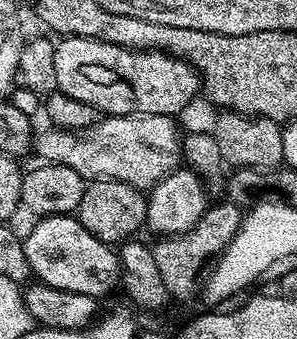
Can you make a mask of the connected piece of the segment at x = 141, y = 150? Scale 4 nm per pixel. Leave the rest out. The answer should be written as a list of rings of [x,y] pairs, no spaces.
[[[104,115],[90,128],[81,128],[72,130],[70,128],[57,128],[54,126],[47,126],[44,132],[36,131],[33,136],[33,152],[34,155],[39,155],[38,158],[43,162],[50,162],[53,164],[64,164],[73,170],[77,170],[77,174],[81,174],[84,180],[90,182],[92,180],[120,180],[134,188],[142,188],[150,190],[155,187],[155,183],[161,178],[165,178],[169,173],[175,171],[181,164],[181,132],[175,129],[176,121],[170,116],[108,116]]]

